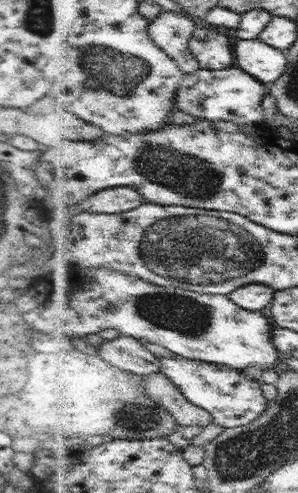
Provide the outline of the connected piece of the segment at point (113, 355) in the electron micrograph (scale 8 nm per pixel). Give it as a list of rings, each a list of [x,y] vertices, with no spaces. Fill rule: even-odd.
[[[123,334],[113,341],[105,341],[99,351],[110,364],[140,376],[163,371],[163,358],[136,337]]]

